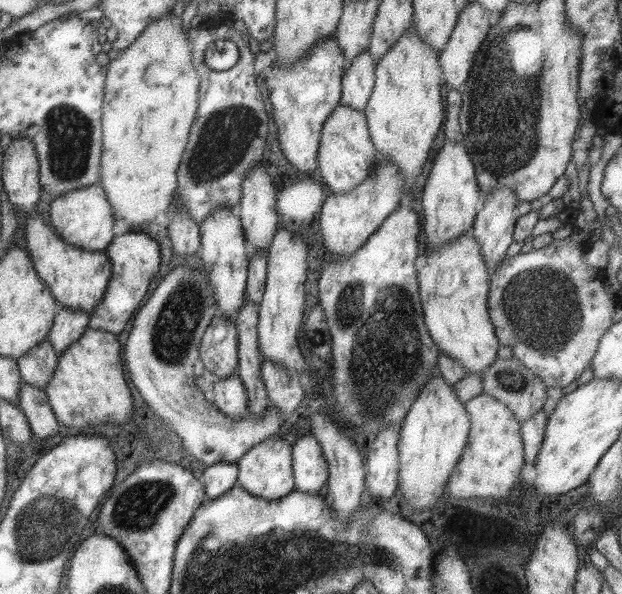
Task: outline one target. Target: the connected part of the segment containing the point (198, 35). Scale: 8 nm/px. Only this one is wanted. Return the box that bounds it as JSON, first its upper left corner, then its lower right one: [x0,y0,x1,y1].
[177,19,268,225]

